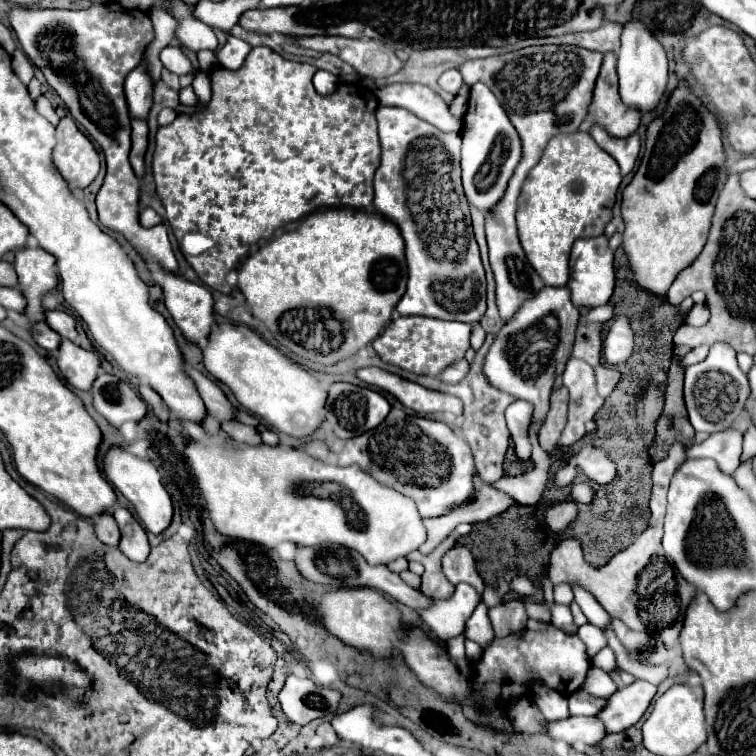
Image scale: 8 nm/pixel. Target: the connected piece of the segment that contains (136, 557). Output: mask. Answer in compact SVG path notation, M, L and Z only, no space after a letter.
M116 509L114 517L118 521L120 527L120 549L124 551L124 555L132 561L146 561L148 553L150 553L150 545L148 545L148 537L146 531L142 529L142 525L132 517L132 513L128 509Z

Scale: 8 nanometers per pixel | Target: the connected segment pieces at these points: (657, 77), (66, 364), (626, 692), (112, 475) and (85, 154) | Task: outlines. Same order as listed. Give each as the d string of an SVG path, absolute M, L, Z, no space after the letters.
M630 21L622 31L622 47L618 51L618 77L620 77L620 97L628 107L638 107L642 113L652 111L668 83L668 57L662 43L648 31L642 21Z
M62 339L62 345L58 349L58 365L72 387L88 391L98 377L100 357L94 351L86 351L72 341Z
M638 679L632 685L620 687L616 693L612 693L604 709L596 717L604 723L606 733L626 731L628 727L640 721L640 717L652 703L654 695L656 695L656 685Z
M114 445L114 447L110 447L106 451L104 461L102 461L102 469L104 469L106 479L134 505L140 521L144 523L144 527L148 531L152 531L152 533L158 535L158 533L162 533L170 525L170 519L172 519L172 501L170 501L168 491L162 487L160 473L158 473L158 469L154 467L152 461L140 459L140 457L132 455L130 451L126 451L126 447Z
M72 117L60 119L56 127L52 163L70 189L88 187L100 171L100 153L94 149L92 141L80 133Z

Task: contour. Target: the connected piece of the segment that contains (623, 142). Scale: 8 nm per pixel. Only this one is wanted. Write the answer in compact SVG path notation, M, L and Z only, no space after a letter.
M594 125L590 129L590 133L592 133L594 141L618 161L618 165L622 169L622 175L626 175L626 173L630 173L634 169L638 153L640 153L640 137L638 137L638 133L632 133L628 139L618 139L618 137L612 137L600 125Z

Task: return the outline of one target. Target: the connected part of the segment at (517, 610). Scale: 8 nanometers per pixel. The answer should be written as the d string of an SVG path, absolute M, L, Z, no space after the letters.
M521 600L506 601L504 605L490 609L488 613L490 613L490 621L492 621L496 638L503 638L524 629L528 621L526 607Z

